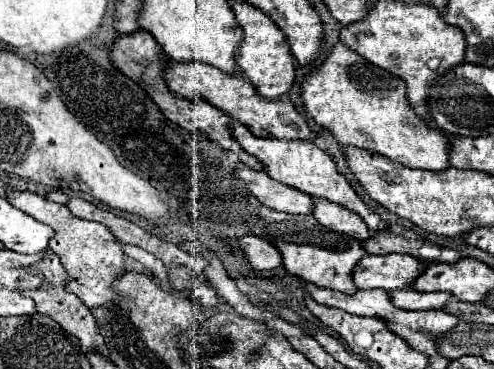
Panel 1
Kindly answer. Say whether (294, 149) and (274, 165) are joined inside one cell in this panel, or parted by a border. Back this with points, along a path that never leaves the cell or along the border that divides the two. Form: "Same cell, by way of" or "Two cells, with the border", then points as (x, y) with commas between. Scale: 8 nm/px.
Same cell, by way of (287, 155)

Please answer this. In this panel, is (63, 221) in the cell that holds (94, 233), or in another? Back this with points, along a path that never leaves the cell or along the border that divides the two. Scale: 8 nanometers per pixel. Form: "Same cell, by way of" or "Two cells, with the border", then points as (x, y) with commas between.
Same cell, by way of (76, 235)

